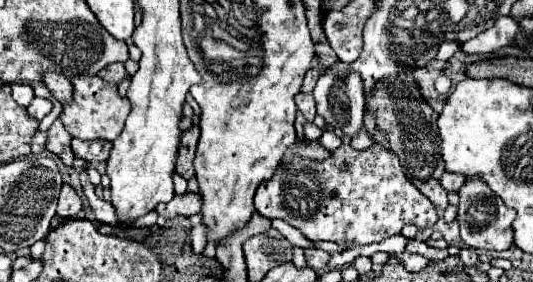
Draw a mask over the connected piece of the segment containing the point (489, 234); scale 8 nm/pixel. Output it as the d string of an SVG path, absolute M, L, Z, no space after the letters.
M468 177L460 187L460 205L458 205L458 225L460 235L468 247L474 249L494 249L504 251L512 245L512 221L516 213L506 207L500 197L482 181L482 177Z

